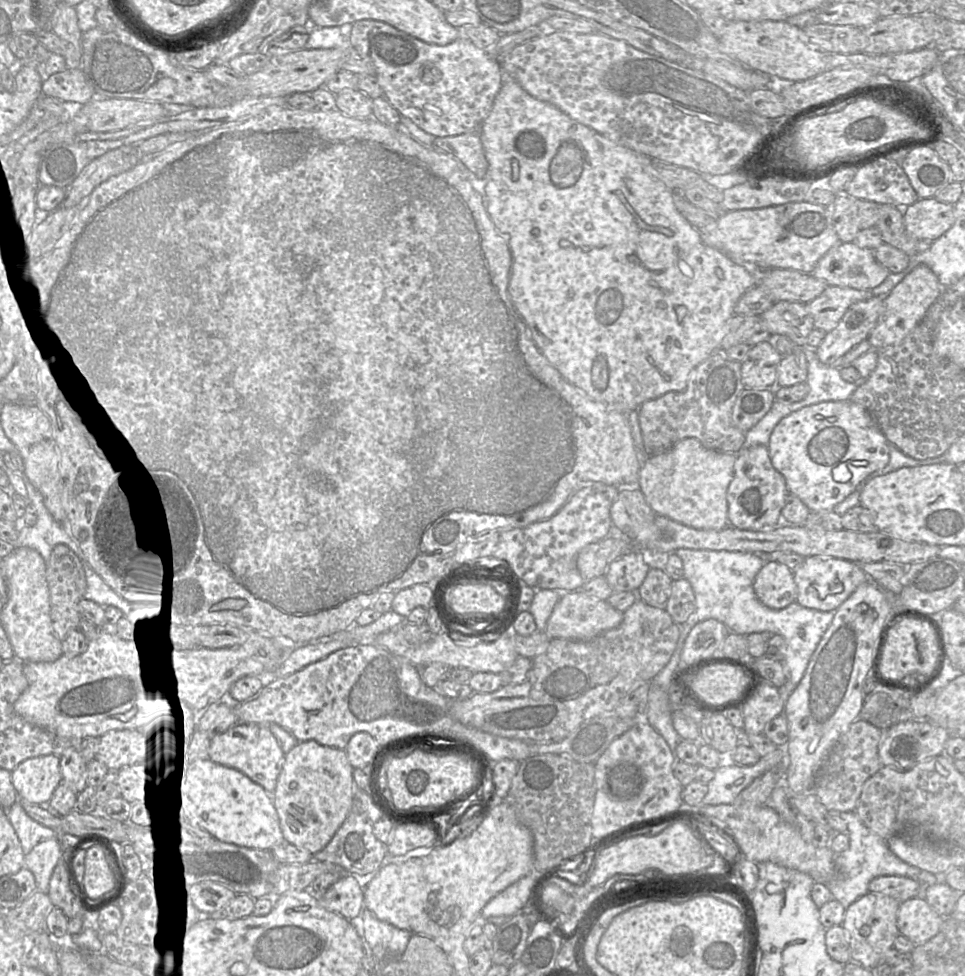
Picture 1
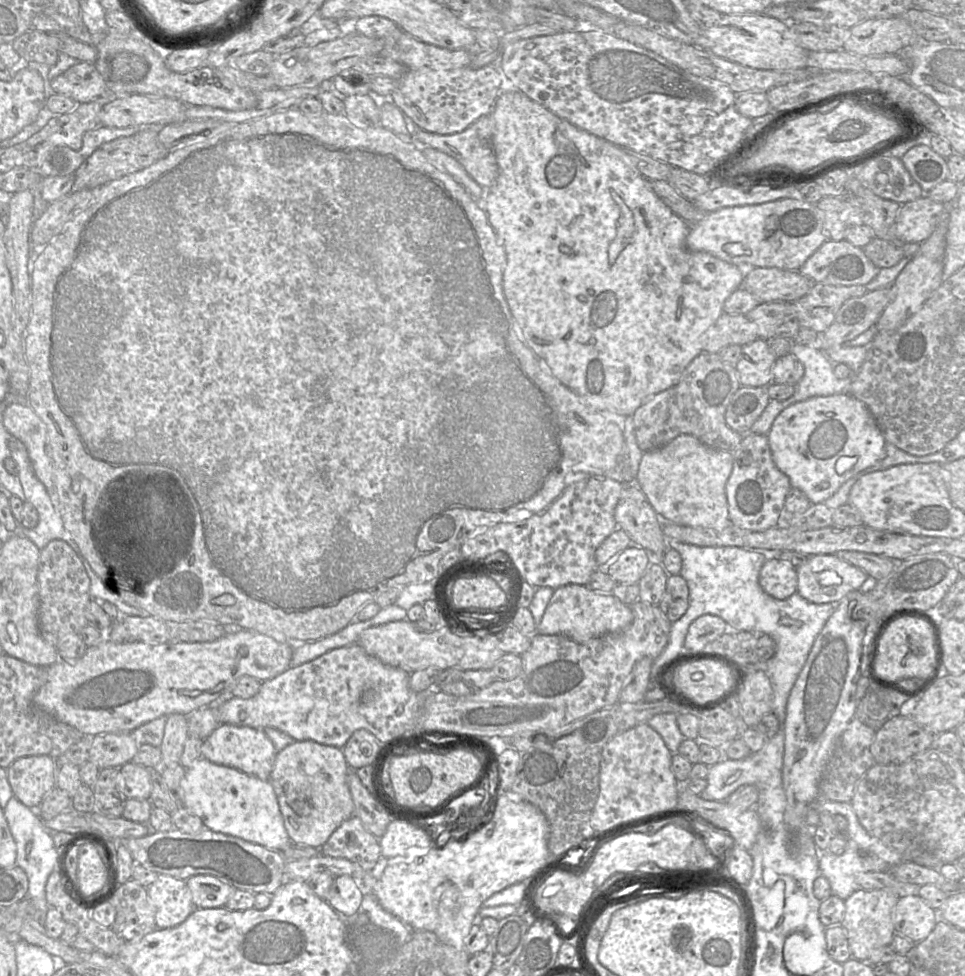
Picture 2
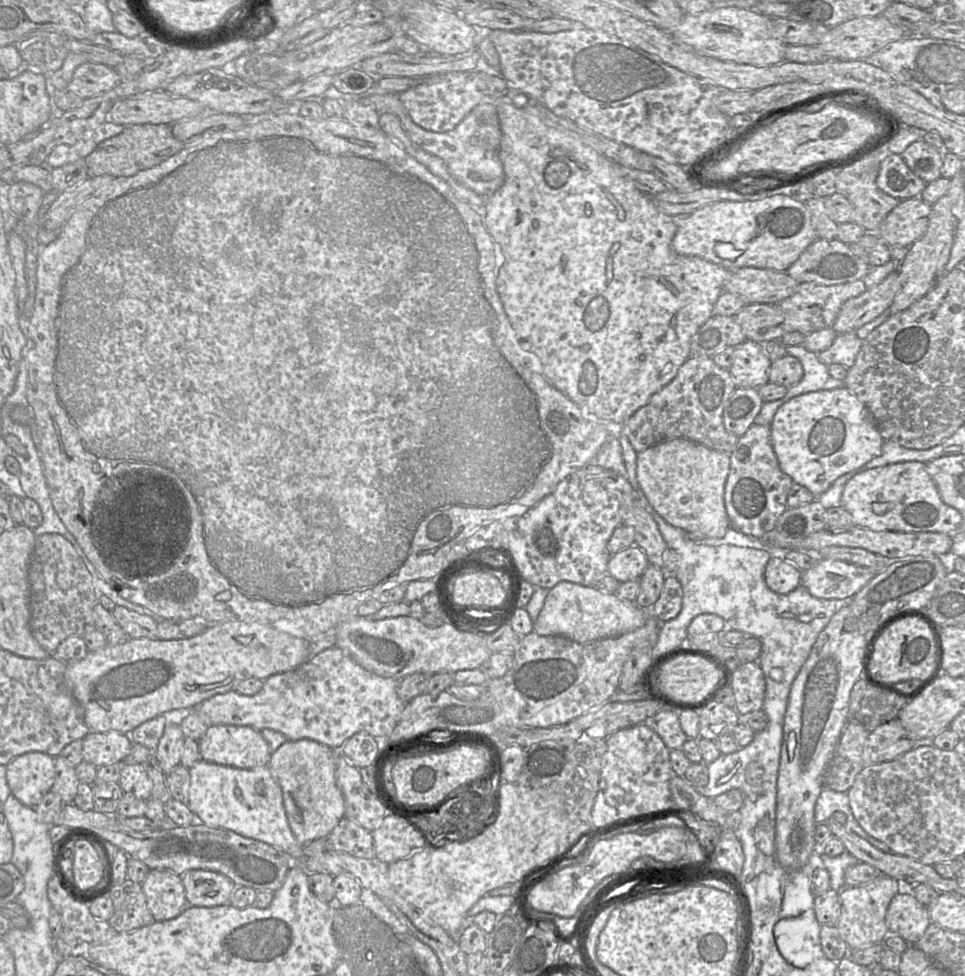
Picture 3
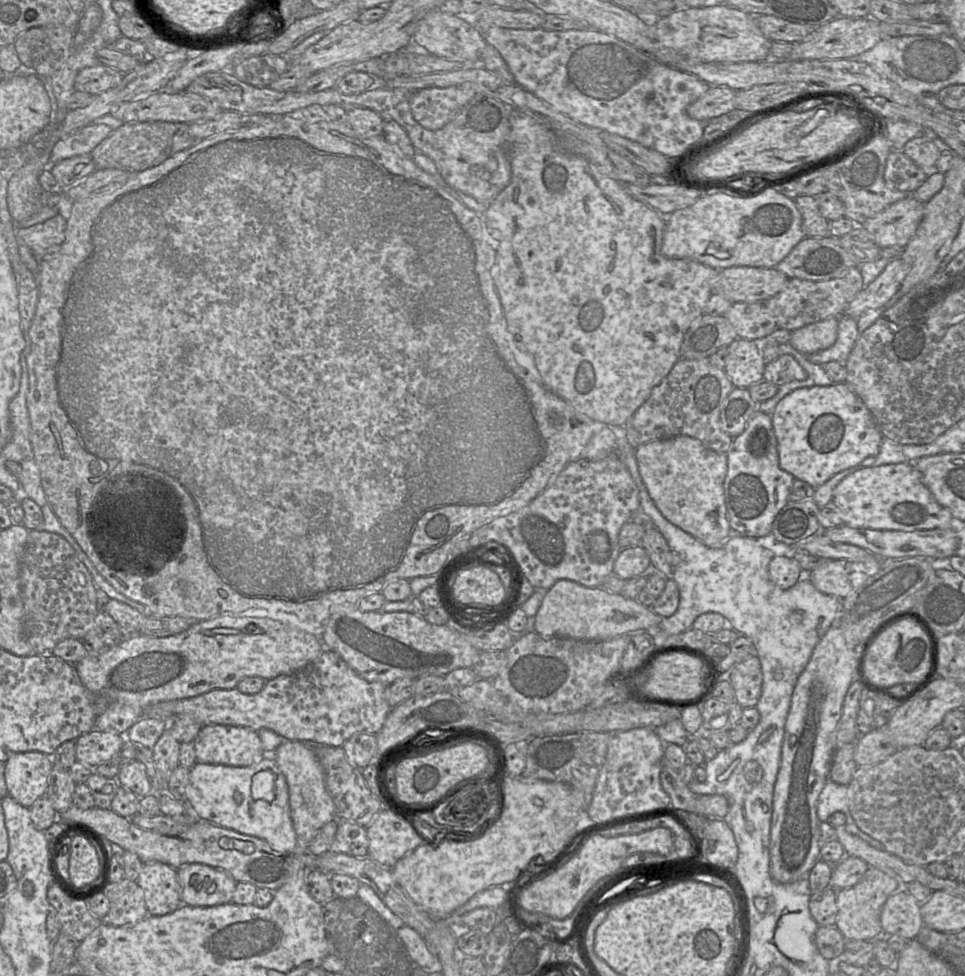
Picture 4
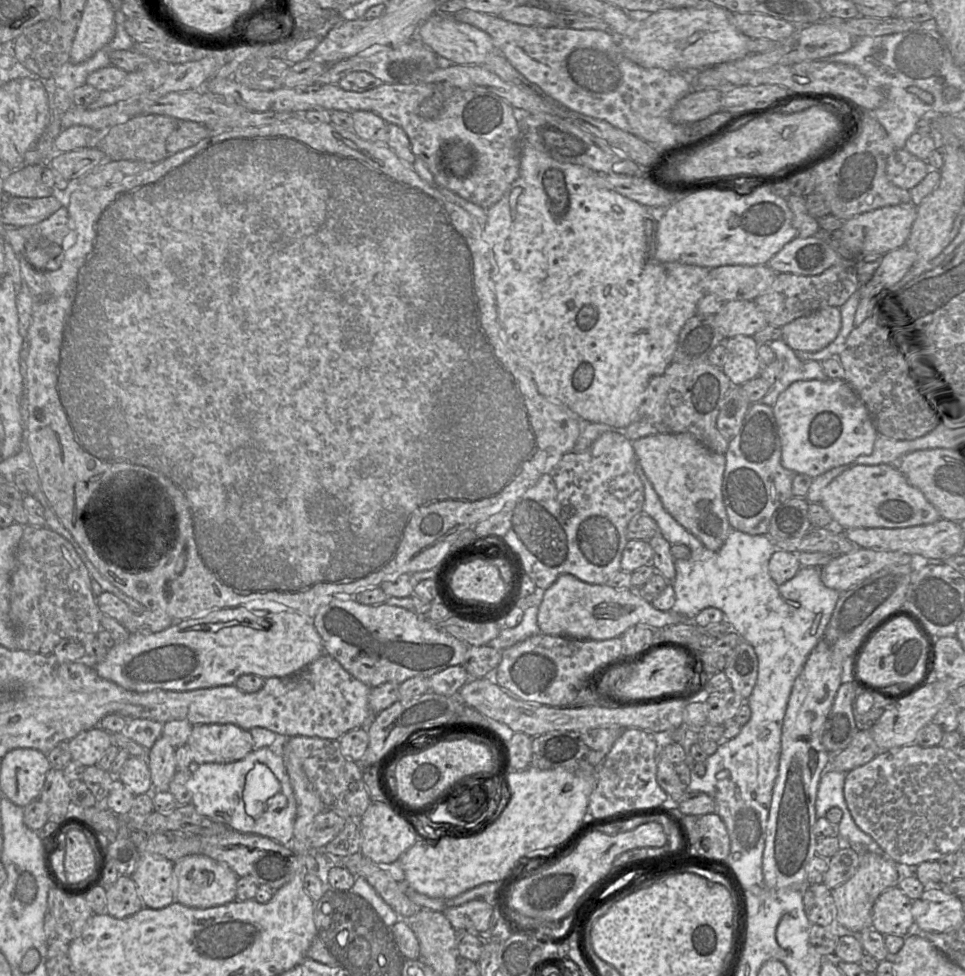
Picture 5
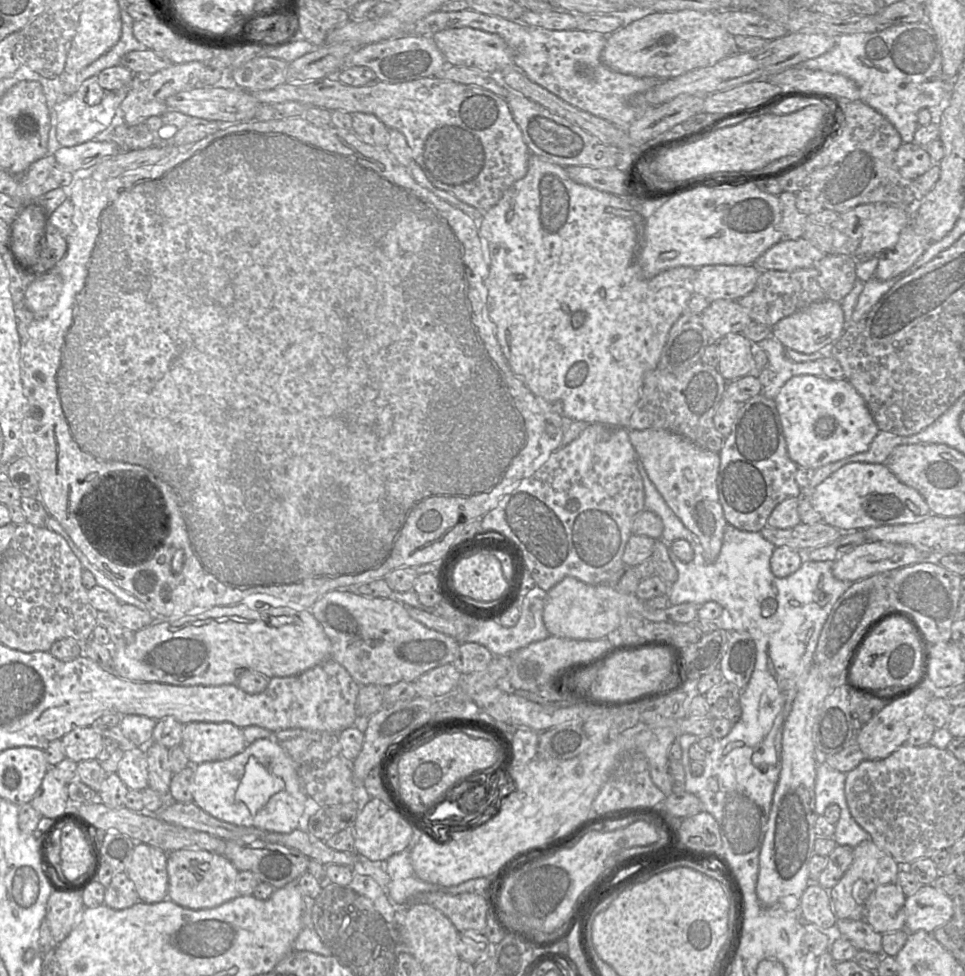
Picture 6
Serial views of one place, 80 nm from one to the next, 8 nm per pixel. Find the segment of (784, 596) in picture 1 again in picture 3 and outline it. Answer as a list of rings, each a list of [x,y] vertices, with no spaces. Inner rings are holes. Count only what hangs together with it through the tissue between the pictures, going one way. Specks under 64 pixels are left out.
[[[770,557],[765,567],[764,580],[773,592],[787,594],[801,584],[801,573],[785,559]]]

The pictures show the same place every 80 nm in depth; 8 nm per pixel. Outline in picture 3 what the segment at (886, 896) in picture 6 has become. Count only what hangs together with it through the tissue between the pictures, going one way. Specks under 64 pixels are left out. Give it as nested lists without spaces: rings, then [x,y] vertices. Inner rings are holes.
[[[900,893],[892,898],[885,922],[889,934],[901,936],[909,945],[915,945],[932,923],[929,909],[914,894]]]

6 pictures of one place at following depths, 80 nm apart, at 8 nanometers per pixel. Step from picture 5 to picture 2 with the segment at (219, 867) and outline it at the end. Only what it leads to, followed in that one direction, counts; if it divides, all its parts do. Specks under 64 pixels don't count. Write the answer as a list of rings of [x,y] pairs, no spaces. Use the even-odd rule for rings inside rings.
[[[195,875],[186,880],[195,908],[224,907],[234,888],[210,875]]]

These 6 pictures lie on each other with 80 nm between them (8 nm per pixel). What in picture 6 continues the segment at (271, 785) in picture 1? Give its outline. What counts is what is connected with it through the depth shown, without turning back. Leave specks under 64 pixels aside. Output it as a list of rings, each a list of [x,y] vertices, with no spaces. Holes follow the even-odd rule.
[[[191,722],[185,724],[180,745],[191,762],[229,759],[242,752],[247,742],[243,729],[229,722]]]

